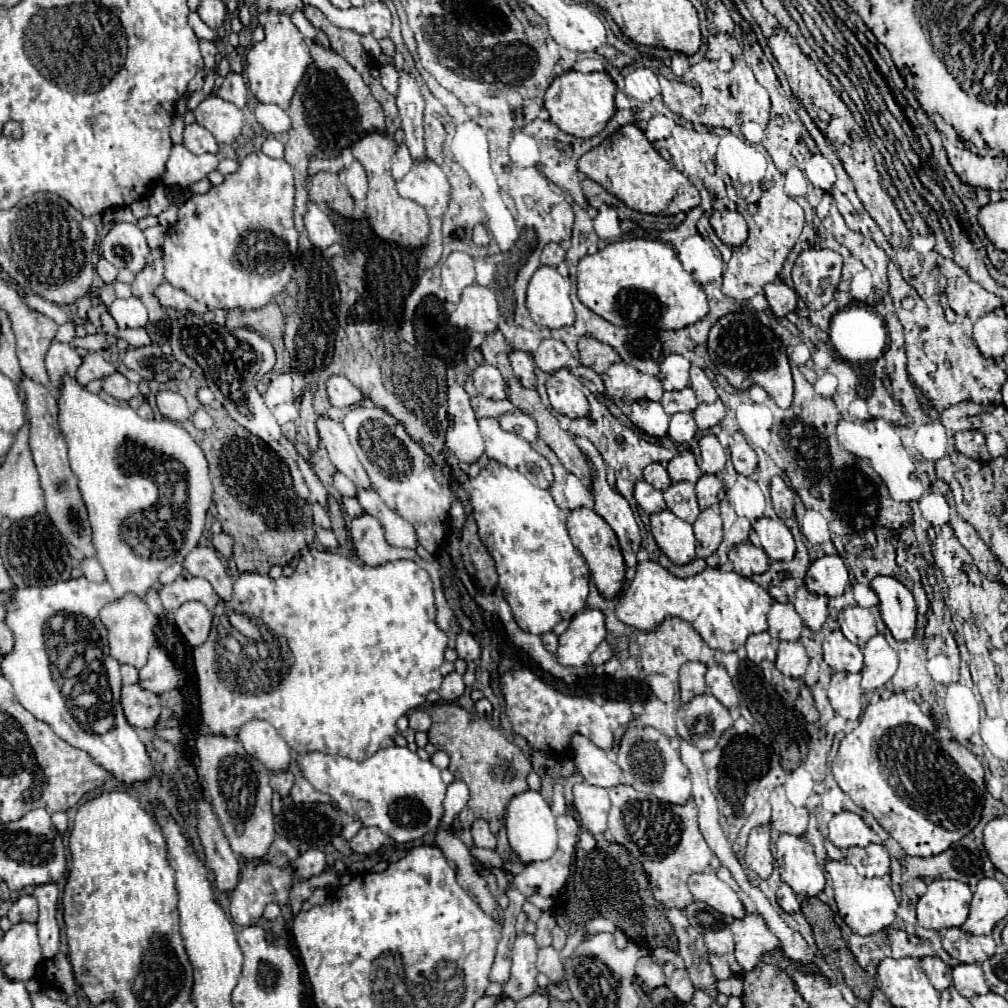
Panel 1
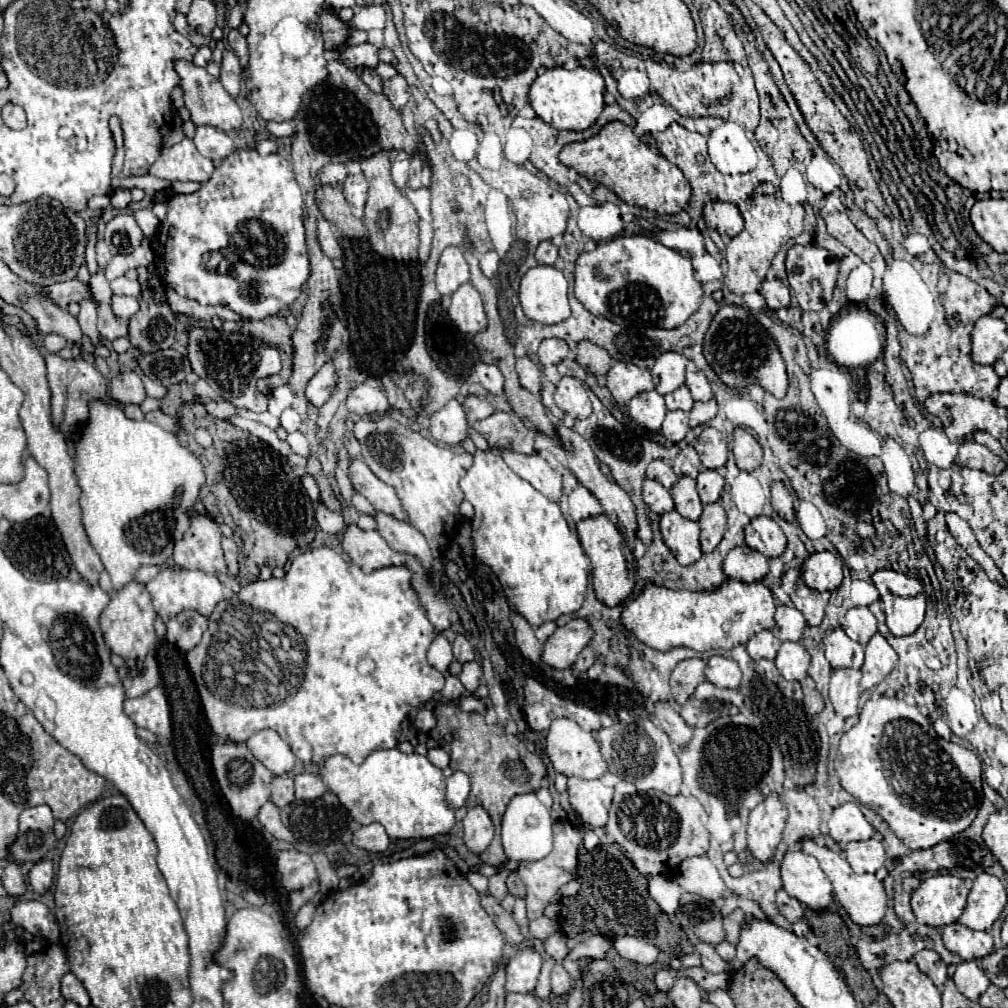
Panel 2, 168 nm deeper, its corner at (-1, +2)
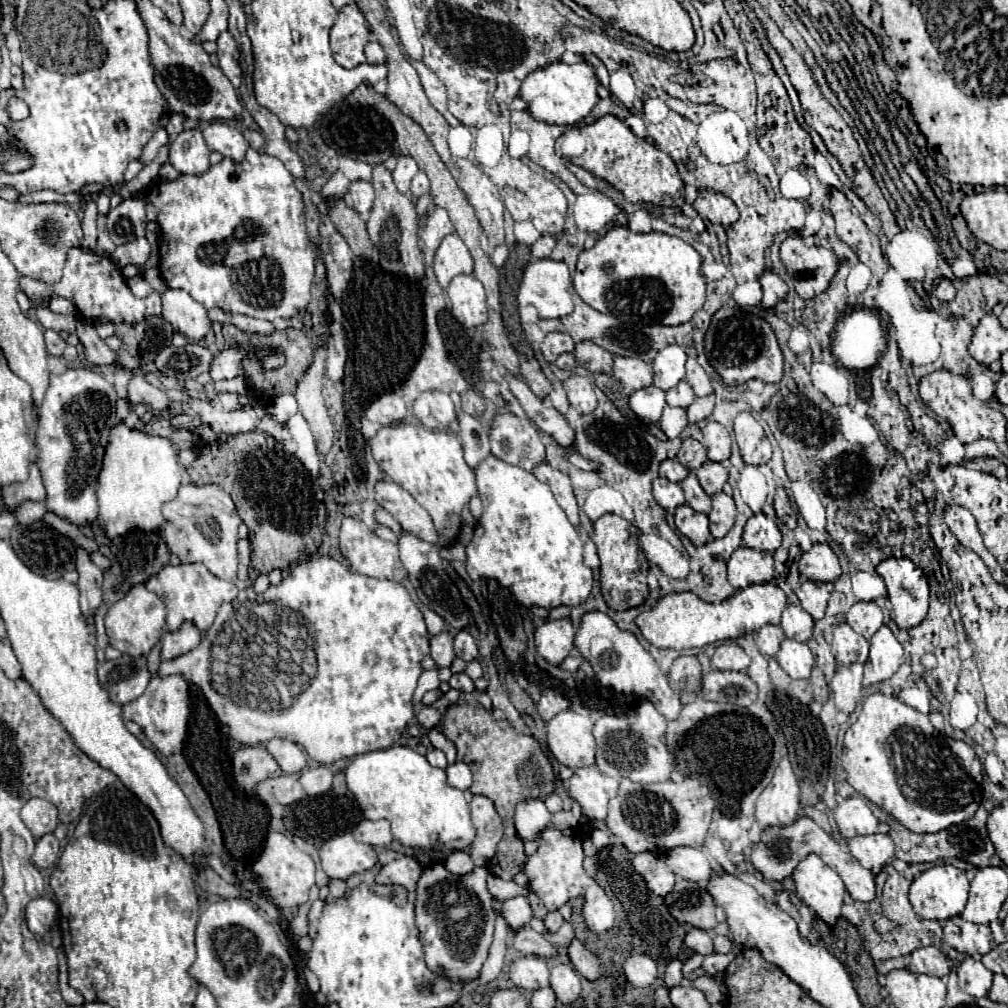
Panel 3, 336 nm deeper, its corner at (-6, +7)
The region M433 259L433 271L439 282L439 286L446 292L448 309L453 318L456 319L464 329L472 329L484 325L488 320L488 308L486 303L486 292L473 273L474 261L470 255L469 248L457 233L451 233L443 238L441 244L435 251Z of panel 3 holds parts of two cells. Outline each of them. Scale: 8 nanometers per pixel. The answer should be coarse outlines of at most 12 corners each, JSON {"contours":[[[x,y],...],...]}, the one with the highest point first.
{"contours":[[[457,233],[443,238],[433,271],[444,290],[473,273],[473,256]],[[473,275],[446,287],[448,309],[464,329],[488,320],[486,292]]]}

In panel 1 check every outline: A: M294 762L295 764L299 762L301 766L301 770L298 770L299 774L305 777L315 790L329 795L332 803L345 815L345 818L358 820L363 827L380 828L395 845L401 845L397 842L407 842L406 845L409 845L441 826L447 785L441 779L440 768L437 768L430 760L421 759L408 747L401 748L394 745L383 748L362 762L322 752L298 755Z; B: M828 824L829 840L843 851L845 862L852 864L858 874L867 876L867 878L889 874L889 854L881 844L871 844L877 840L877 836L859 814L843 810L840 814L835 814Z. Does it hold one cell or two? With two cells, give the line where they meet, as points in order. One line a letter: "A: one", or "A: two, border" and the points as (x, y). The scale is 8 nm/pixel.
A: one
B: two, border (870, 844), (863, 846), (851, 845), (843, 852)

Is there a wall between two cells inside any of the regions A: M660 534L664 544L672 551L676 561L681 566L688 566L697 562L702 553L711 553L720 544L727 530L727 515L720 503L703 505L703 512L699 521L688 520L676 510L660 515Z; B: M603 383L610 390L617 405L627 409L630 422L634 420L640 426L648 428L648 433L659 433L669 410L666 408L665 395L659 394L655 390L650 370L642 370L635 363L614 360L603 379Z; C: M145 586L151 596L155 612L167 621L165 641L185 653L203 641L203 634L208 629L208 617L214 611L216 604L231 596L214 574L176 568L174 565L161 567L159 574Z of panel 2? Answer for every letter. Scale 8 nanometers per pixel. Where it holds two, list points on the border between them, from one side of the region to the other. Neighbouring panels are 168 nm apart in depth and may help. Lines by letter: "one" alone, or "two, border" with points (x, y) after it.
A: two, border (699, 521), (700, 533), (698, 540), (702, 552)
B: two, border (654, 389), (637, 393), (626, 404), (626, 407)
C: two, border (207, 617), (196, 609), (184, 609), (166, 620)

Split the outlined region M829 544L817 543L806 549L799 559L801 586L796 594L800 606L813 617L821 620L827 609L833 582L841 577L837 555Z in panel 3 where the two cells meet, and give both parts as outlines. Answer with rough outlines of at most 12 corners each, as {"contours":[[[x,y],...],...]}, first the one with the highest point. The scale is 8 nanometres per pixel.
{"contours":[[[817,543],[799,559],[802,580],[835,582],[841,577],[837,555]],[[802,580],[800,606],[821,620],[833,582]]]}

